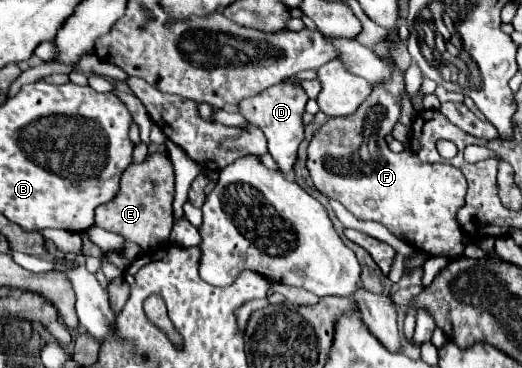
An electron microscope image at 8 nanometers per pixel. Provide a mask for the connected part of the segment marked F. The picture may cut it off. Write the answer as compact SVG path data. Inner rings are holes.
M384 36L376 46L376 56L392 68L392 76L372 86L370 98L346 118L330 118L318 128L308 146L308 172L314 186L328 198L338 200L358 220L384 224L396 238L432 256L458 258L464 254L462 232L456 222L458 208L464 206L466 178L448 162L426 164L408 150L394 154L386 144L386 134L400 120L402 96L406 94L404 72L390 60L392 36Z

